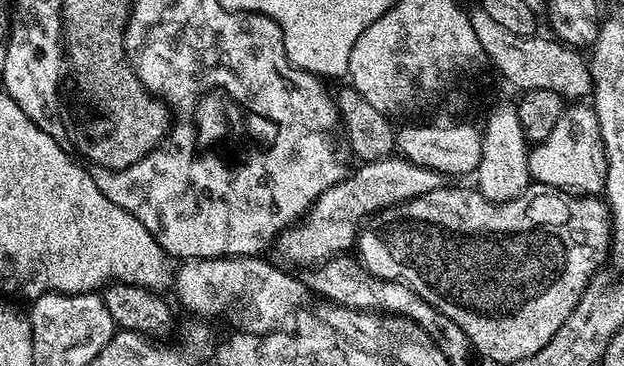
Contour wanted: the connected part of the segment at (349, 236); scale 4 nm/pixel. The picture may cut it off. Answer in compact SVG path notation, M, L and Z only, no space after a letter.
M401 156L377 158L375 162L362 162L359 167L359 170L351 169L341 182L328 188L328 192L321 194L310 205L305 217L274 239L272 250L278 253L279 263L299 268L316 265L336 254L349 251L355 245L360 227L379 210L416 200L428 192L439 190L444 184L443 175L437 170L421 167Z

